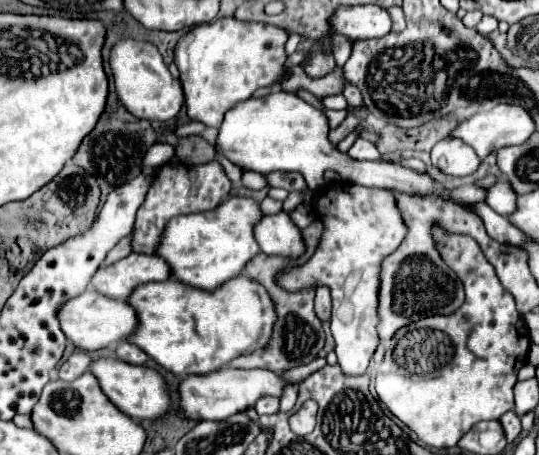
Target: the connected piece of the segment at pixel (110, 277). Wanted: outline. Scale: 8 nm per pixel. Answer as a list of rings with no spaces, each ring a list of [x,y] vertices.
[[[130,253],[112,265],[100,265],[100,269],[90,279],[90,285],[94,291],[110,299],[126,301],[134,287],[150,281],[166,281],[168,277],[170,267],[162,257]]]

